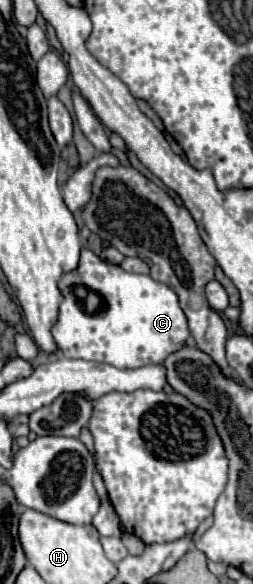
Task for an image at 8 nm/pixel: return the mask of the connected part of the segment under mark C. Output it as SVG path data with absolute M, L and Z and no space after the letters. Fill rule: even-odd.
M85 242L79 256L79 266L59 278L59 290L63 302L59 304L57 322L51 328L57 350L65 358L81 358L105 362L115 368L141 368L147 364L161 364L173 350L179 350L189 338L189 328L185 314L179 306L177 294L163 282L153 280L151 276L125 272L121 266L101 260L93 254Z

